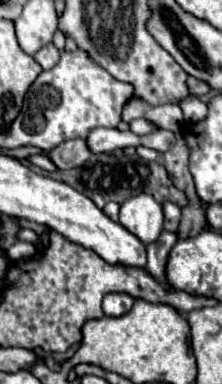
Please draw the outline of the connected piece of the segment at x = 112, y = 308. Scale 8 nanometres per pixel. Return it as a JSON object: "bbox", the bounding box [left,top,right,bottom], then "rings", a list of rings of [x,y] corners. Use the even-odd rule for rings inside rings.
{"bbox":[102,294,134,316],"rings":[[[106,294],[102,300],[102,310],[106,316],[122,316],[134,304],[134,298],[128,294]]]}

